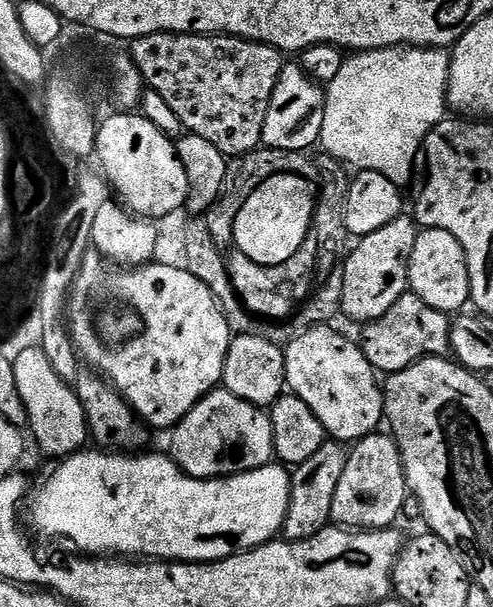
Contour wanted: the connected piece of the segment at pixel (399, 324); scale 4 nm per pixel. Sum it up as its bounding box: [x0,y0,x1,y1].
[362,292,452,375]

